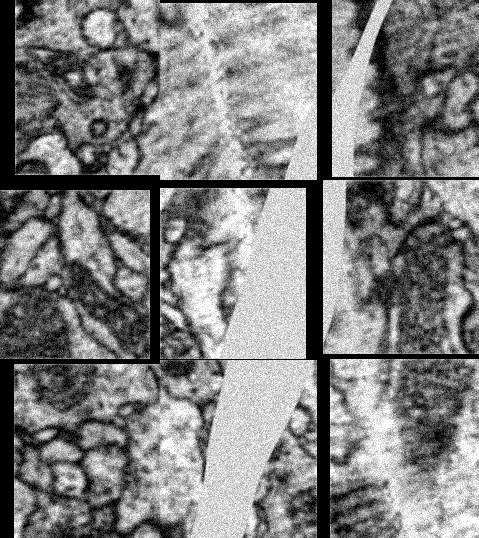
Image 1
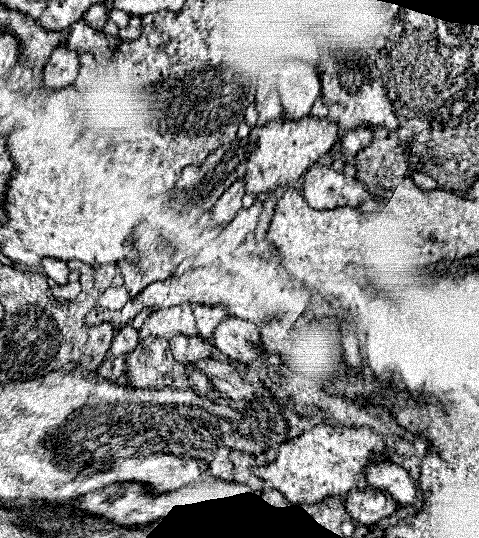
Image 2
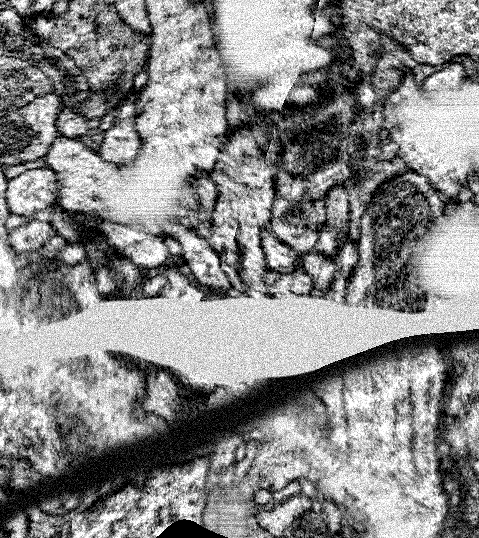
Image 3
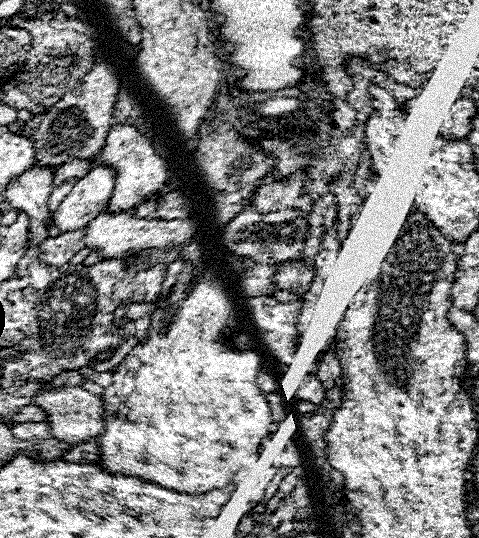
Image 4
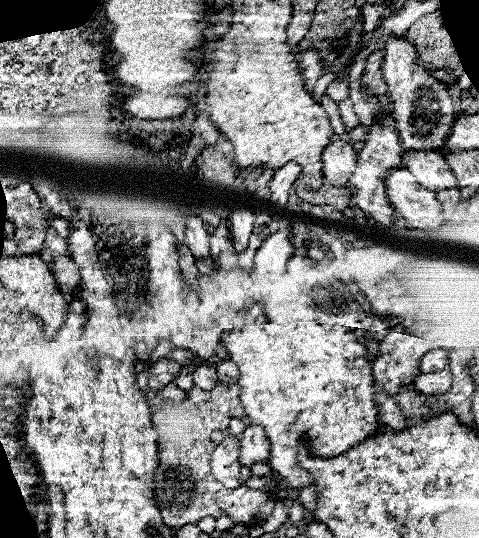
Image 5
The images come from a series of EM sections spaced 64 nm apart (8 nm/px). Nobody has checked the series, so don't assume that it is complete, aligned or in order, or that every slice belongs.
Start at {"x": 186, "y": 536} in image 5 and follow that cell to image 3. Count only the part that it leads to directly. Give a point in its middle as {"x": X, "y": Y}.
{"x": 331, "y": 515}

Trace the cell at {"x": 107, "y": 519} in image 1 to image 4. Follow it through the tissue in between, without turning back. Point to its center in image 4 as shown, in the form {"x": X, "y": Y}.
{"x": 86, "y": 452}

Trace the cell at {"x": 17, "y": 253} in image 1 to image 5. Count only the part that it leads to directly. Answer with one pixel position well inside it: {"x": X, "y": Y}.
{"x": 417, "y": 206}

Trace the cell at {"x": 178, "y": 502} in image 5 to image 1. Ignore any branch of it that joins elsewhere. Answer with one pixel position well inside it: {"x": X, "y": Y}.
{"x": 340, "y": 506}

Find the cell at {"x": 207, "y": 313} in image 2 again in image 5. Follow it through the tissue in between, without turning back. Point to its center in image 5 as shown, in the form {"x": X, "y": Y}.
{"x": 241, "y": 223}

